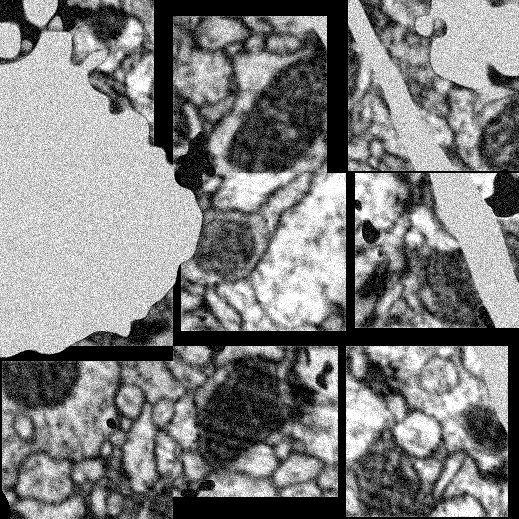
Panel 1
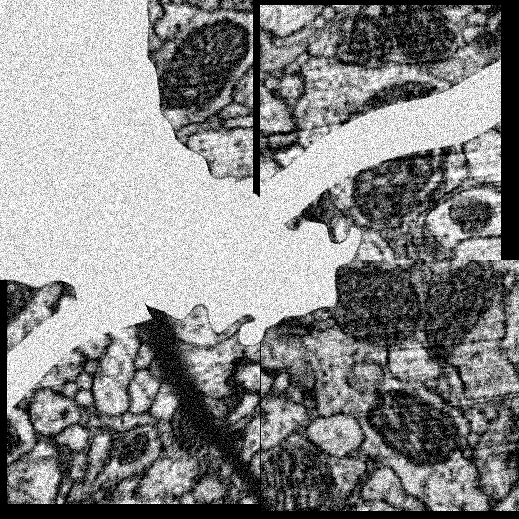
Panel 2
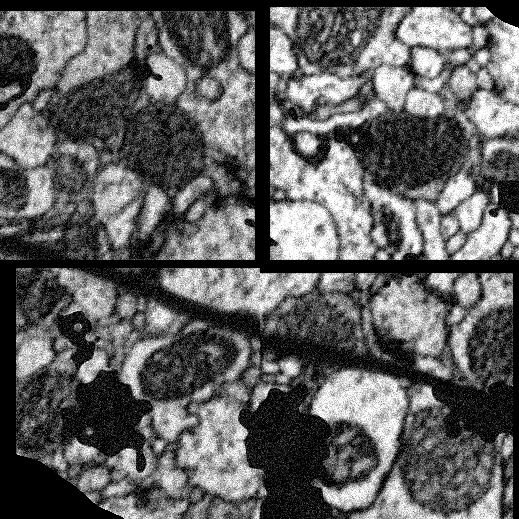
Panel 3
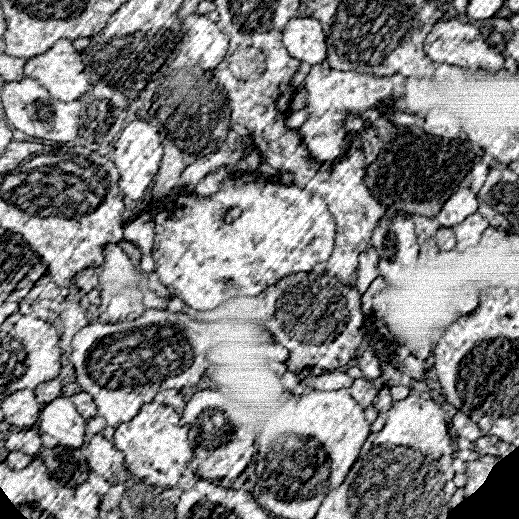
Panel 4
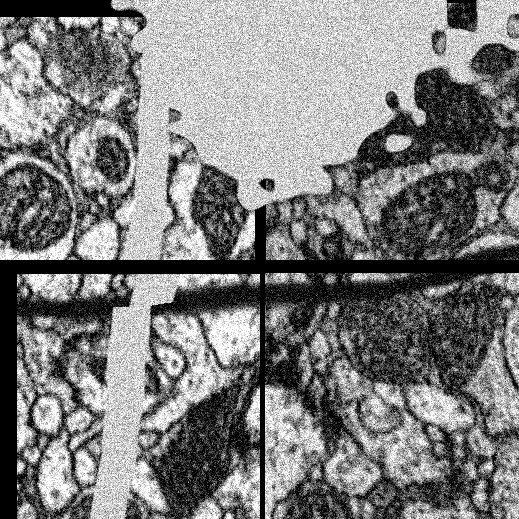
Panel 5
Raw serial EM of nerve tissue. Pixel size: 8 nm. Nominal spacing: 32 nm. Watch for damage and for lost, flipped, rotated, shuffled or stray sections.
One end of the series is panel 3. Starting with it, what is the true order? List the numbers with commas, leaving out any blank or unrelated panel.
3, 2, 4, 1, 5

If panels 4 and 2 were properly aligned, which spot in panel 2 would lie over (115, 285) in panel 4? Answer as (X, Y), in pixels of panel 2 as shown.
(268, 107)

